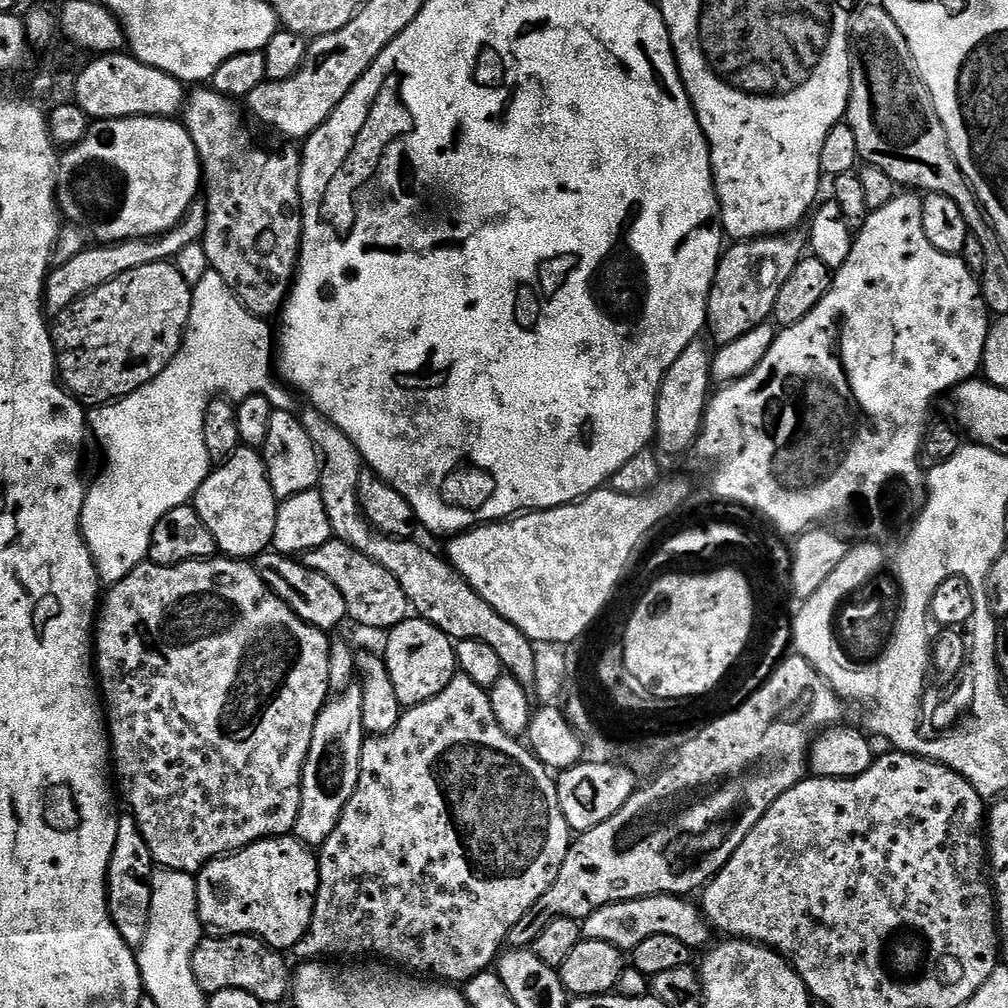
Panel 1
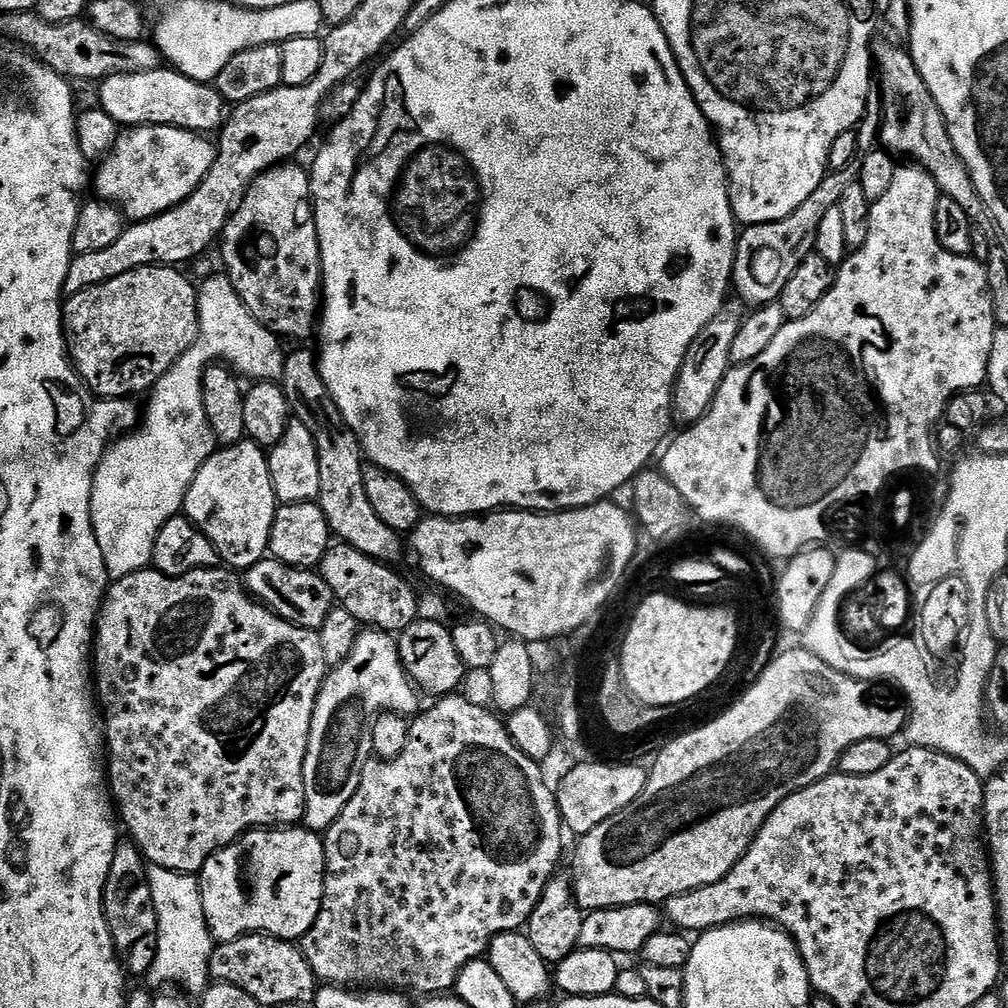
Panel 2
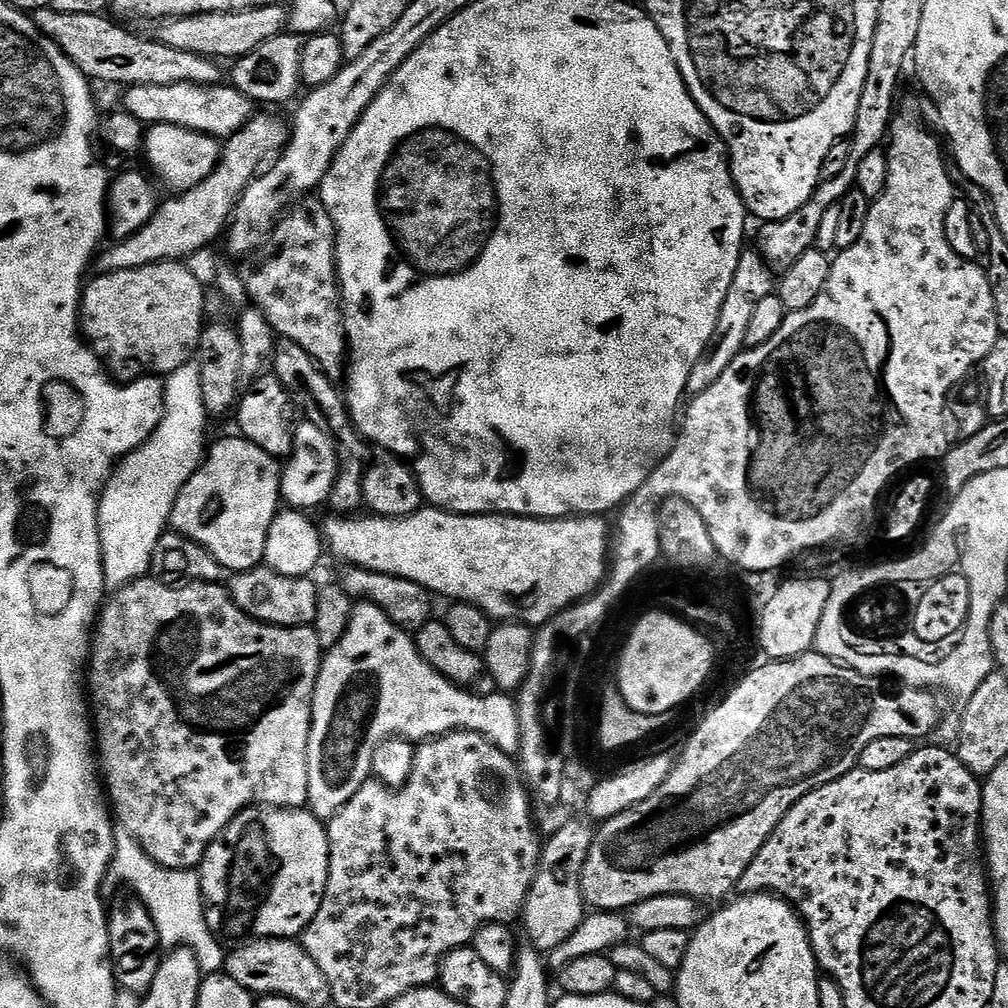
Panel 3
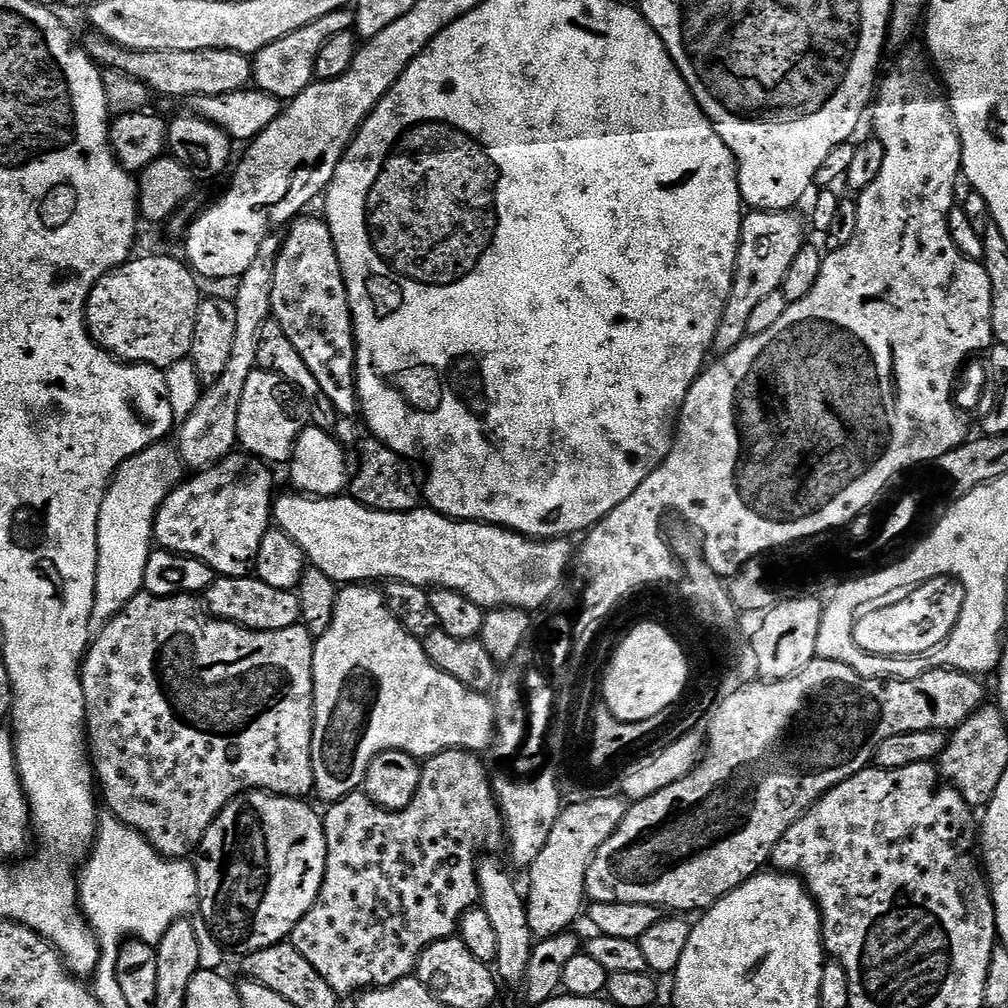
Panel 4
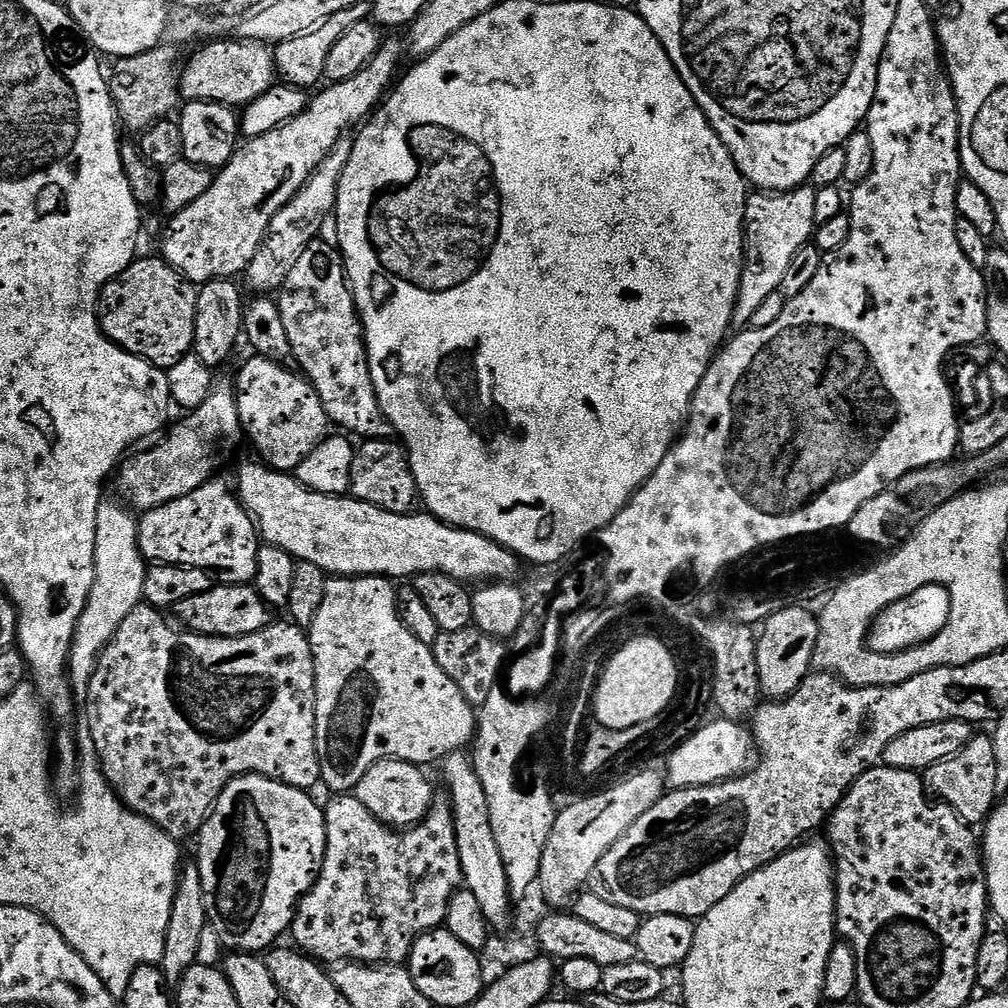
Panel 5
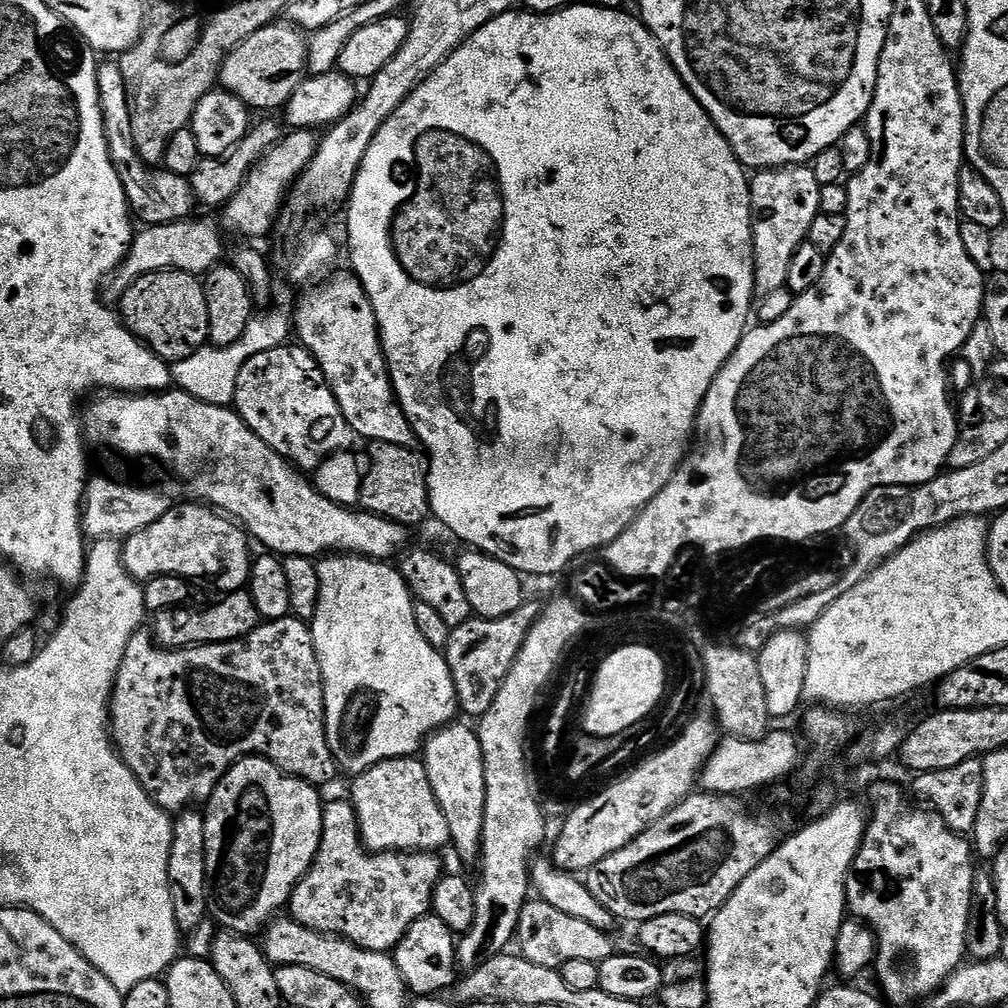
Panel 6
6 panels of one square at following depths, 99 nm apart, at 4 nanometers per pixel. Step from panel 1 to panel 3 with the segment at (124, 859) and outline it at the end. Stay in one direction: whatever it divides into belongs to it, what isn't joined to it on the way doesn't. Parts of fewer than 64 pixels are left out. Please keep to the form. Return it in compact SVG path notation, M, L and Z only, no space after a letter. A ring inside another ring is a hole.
M124 894L121 900L111 901L107 909L108 937L112 951L112 973L121 989L147 994L150 986L154 986L154 974L158 974L161 957L156 952L161 951L160 935L154 926L154 918L142 901L135 895Z

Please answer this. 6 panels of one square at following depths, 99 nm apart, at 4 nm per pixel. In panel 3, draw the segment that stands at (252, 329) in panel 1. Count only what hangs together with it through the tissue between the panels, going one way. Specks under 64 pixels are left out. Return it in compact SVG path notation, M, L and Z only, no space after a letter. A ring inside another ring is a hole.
M193 362L184 364L171 372L163 381L164 417L159 426L141 448L136 448L116 465L108 485L100 493L100 553L104 563L104 582L109 589L115 590L135 580L143 580L152 571L154 546L158 538L169 527L172 507L186 482L200 469L206 455L204 427L210 423L208 412L202 406L202 386L200 385L200 365Z

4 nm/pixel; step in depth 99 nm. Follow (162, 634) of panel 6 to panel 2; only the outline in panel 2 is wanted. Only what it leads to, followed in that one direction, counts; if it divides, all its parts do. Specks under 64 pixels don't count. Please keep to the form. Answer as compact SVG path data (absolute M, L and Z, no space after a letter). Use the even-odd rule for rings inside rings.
M265 558L247 569L242 576L244 587L269 610L300 628L318 630L326 622L326 614L334 606L334 597L330 586L320 577L319 571L307 568L291 568L281 560Z

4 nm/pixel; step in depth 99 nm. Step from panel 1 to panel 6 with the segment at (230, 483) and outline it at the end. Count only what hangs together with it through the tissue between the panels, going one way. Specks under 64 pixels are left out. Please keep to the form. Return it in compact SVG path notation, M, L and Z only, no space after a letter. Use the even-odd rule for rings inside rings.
M200 502L191 503L177 503L169 512L162 514L158 522L150 522L146 530L138 530L138 534L123 541L126 570L141 582L159 576L182 576L189 582L217 576L216 584L221 593L241 591L250 578L254 559L247 531L217 509Z

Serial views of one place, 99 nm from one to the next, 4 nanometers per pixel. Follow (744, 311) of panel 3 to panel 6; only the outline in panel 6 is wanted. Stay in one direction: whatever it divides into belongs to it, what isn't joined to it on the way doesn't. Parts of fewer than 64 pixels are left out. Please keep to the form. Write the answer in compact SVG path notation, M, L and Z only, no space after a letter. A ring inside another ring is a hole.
M793 166L790 168L765 168L751 177L752 185L752 249L756 263L757 297L771 294L773 290L786 287L786 274L790 271L790 262L794 259L794 250L808 239L810 222L820 215L820 190L818 178L814 178L811 167Z

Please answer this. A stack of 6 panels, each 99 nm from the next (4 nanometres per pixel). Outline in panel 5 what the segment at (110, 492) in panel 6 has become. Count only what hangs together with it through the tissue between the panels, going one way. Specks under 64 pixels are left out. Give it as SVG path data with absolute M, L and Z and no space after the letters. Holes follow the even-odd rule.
M217 379L206 402L191 409L185 416L188 417L181 424L171 425L172 433L170 428L161 444L156 444L153 448L141 447L121 463L115 477L116 484L125 496L123 499L133 509L157 508L174 502L174 498L182 498L198 490L198 486L219 473L216 471L227 462L228 456L239 450L240 440L245 439L244 427L240 424L238 414L236 385L231 379Z

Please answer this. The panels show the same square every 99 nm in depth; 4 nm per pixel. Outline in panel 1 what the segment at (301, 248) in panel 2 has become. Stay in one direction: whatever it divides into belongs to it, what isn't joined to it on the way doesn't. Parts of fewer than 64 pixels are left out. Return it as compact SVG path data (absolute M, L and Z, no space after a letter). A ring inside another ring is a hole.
M200 86L192 91L187 93L184 101L182 123L200 155L202 188L206 196L208 192L206 230L202 241L207 267L226 278L226 286L234 290L248 312L261 318L272 318L275 312L277 315L283 309L300 262L300 243L304 233L304 211L300 205L301 153L292 148L285 152L248 152L245 113L236 109L237 101L215 92L211 86Z

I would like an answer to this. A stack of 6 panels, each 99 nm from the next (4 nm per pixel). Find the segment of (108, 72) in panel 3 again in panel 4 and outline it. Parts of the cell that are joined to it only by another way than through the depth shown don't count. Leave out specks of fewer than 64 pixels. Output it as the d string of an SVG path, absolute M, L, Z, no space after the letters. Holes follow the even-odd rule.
M91 34L83 37L84 49L88 51L88 57L97 65L105 69L113 68L122 74L130 74L138 78L153 93L160 96L217 96L218 94L230 94L234 90L242 90L252 84L252 61L247 56L238 54L234 50L130 50L115 44L105 36Z

